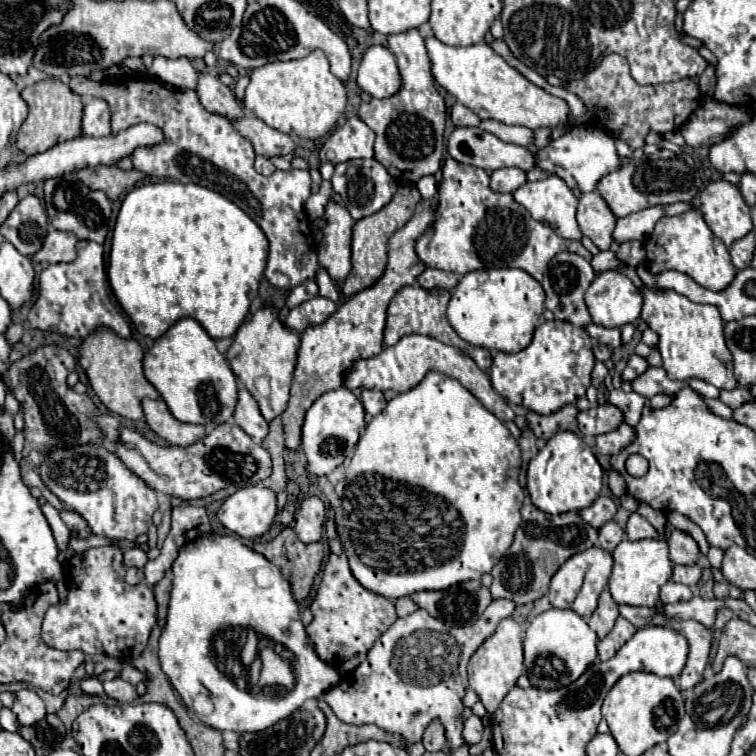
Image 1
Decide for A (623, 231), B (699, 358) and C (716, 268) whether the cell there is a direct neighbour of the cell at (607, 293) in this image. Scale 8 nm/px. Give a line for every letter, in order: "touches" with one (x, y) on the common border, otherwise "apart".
A: apart
B: touches (642, 305)
C: apart

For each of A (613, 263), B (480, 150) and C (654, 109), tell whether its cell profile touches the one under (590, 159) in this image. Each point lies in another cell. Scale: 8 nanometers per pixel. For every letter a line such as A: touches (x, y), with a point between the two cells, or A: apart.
A: apart
B: touches (533, 157)
C: touches (607, 130)

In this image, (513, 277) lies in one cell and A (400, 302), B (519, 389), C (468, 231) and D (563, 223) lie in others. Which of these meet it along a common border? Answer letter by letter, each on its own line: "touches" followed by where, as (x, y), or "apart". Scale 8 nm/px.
A: touches (457, 333)
B: touches (524, 347)
C: touches (503, 267)
D: apart

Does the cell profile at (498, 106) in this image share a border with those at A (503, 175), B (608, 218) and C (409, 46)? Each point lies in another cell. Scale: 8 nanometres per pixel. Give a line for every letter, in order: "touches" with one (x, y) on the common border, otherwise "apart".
A: apart
B: apart
C: touches (430, 62)

